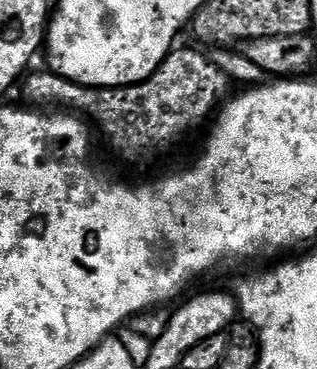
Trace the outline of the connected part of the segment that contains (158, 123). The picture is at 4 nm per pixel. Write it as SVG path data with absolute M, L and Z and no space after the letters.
M173 49L168 59L147 80L133 86L79 86L61 74L45 72L29 73L23 79L22 87L33 107L75 111L90 120L97 131L100 129L105 140L122 157L140 158L151 150L164 150L174 145L183 134L198 129L204 121L207 123L229 97L228 78L222 67L215 66L206 55L196 50L180 49Z

